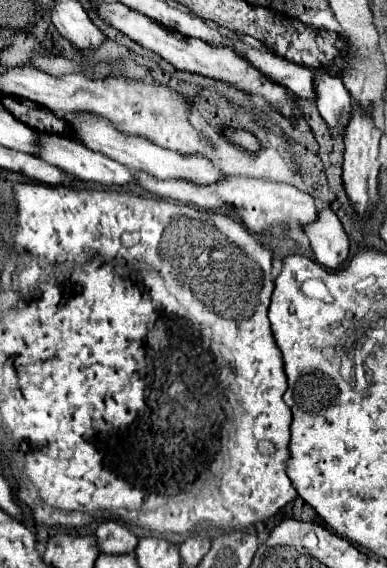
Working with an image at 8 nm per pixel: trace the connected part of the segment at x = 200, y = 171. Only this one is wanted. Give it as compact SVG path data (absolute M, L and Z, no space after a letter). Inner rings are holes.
M77 116L77 120L73 122L73 130L77 132L77 140L87 148L125 164L133 172L147 172L157 180L187 180L197 186L211 186L225 178L225 172L213 166L205 156L181 156L179 152L157 148L155 144L149 144L149 140L141 140L139 136L121 136L121 132L117 132L111 124L105 124L105 120L97 120L93 116Z

